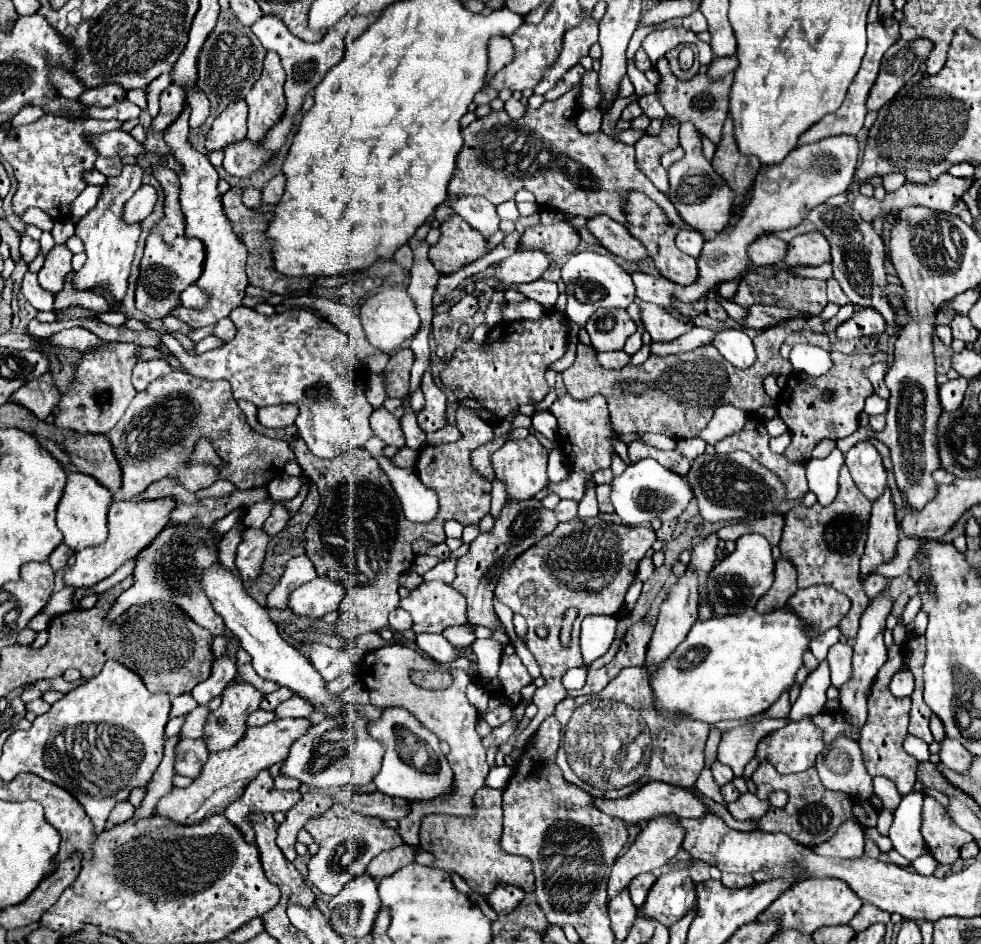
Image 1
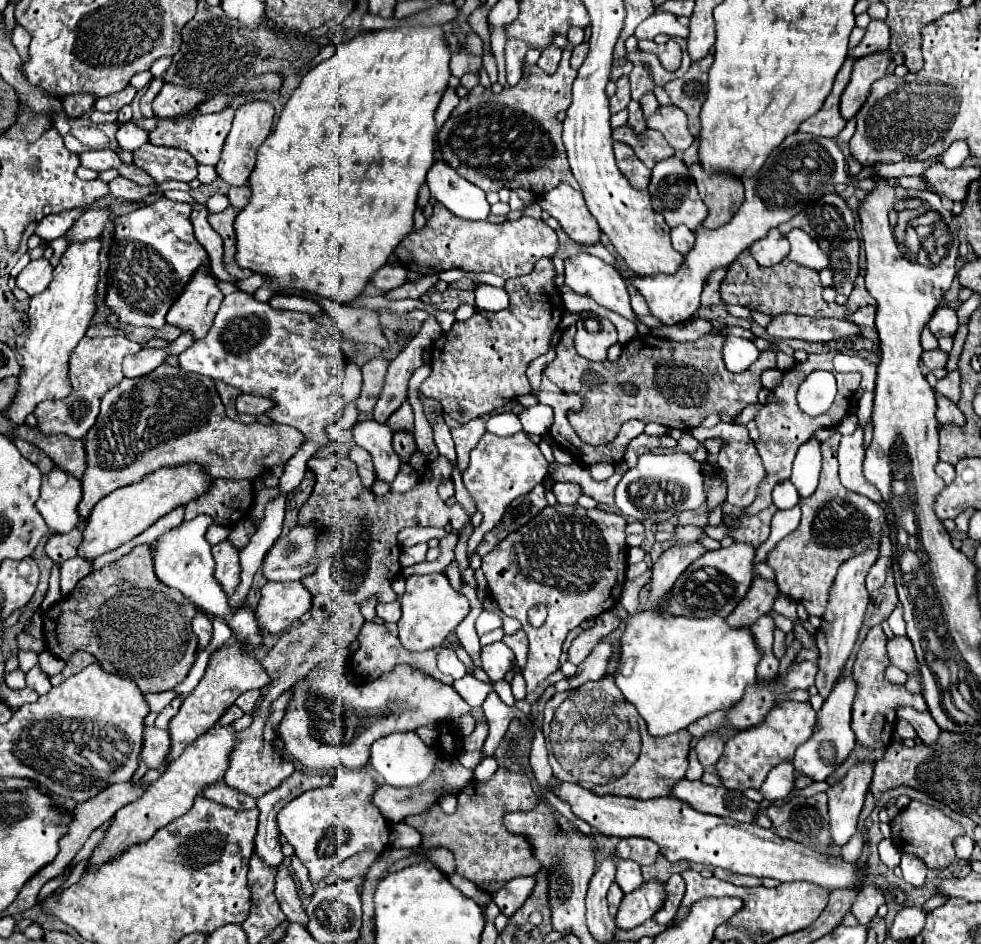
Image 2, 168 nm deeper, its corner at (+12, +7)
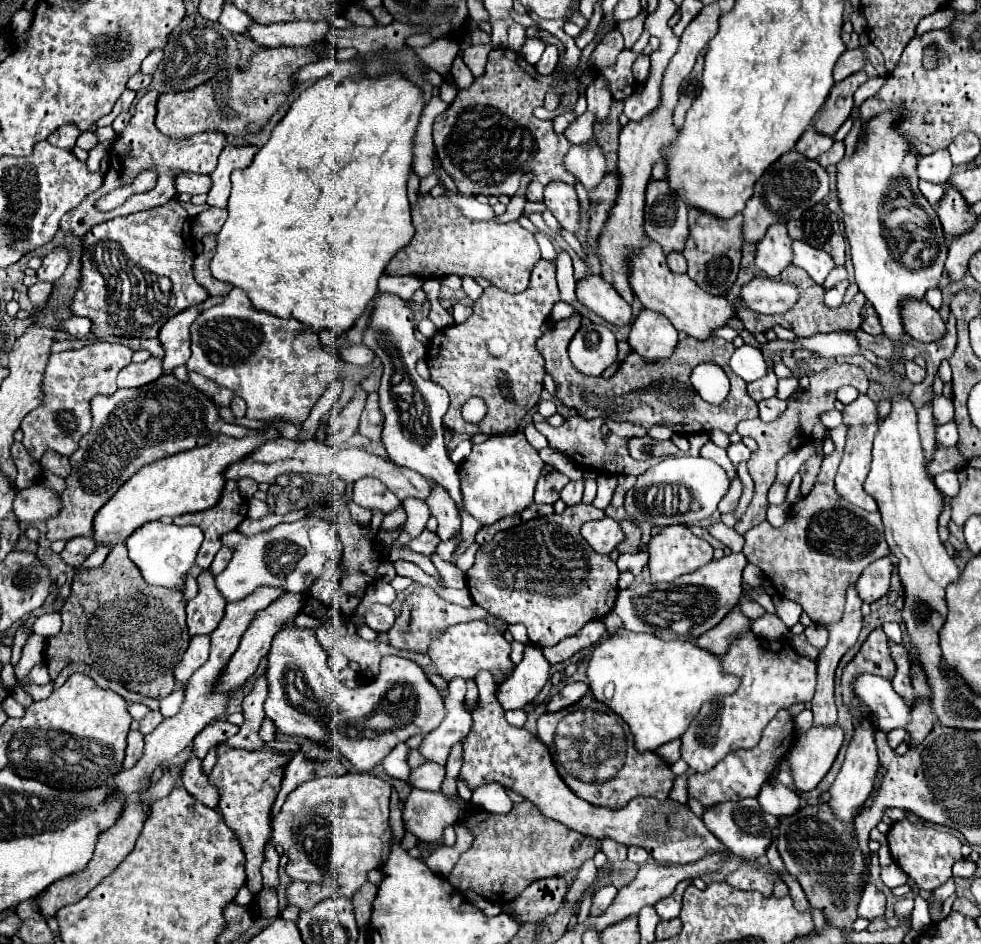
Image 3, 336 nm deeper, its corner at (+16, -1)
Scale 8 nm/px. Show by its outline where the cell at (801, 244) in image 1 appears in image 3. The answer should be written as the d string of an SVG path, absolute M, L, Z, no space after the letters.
M794 241L794 263L802 267L818 285L822 285L826 275L836 267L828 253L814 249L804 241Z

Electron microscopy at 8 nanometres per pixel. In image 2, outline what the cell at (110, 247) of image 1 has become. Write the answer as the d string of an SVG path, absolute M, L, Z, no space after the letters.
M102 237L84 243L68 243L68 249L54 269L54 279L48 289L30 299L30 327L26 329L24 339L16 341L16 349L24 359L24 369L20 373L20 391L16 393L16 403L12 403L8 411L4 411L4 415L8 415L18 425L24 423L26 415L30 415L40 401L64 399L70 393L68 359L78 341L86 335L86 329L96 315L100 249Z

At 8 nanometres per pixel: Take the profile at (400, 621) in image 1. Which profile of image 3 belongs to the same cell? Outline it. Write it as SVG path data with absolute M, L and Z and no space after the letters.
M374 603L366 609L364 613L364 621L370 629L378 631L378 633L386 633L392 625L394 625L394 611L390 609L390 605L380 605L380 603Z

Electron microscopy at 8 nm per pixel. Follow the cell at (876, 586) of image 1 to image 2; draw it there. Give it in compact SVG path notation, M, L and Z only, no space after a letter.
M880 557L880 559L872 565L872 569L868 571L868 575L866 575L866 589L868 589L870 593L874 593L876 589L880 589L880 587L884 585L888 565L890 565L890 559L888 559L888 557Z

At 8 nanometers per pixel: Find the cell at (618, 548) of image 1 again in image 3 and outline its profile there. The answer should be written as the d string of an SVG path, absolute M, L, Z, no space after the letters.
M578 503L566 507L564 513L552 513L548 517L530 519L522 525L510 527L494 535L492 541L482 545L476 553L474 565L466 571L466 583L476 605L492 615L500 615L506 623L522 623L528 627L530 641L536 647L552 647L562 639L576 635L588 621L604 619L614 609L618 595L618 567L608 555L596 553L580 535L582 523L590 519L602 519L604 511L594 505Z

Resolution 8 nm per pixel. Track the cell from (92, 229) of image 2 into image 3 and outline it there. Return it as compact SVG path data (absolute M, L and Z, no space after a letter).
M58 247L44 257L40 269L36 271L36 277L38 281L54 281L64 273L66 265L68 265L68 253L64 247Z

